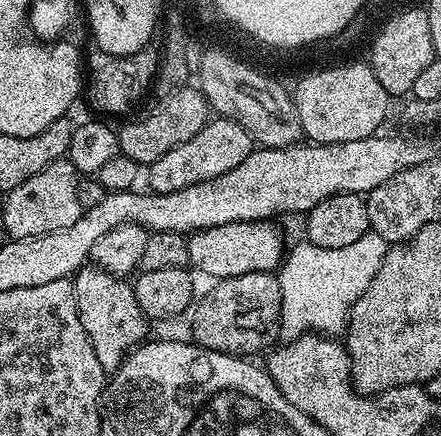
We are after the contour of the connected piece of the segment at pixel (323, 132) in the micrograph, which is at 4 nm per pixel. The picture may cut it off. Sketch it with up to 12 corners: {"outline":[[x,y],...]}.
{"outline":[[366,69],[303,76],[292,89],[319,145],[375,136],[392,104]]}

